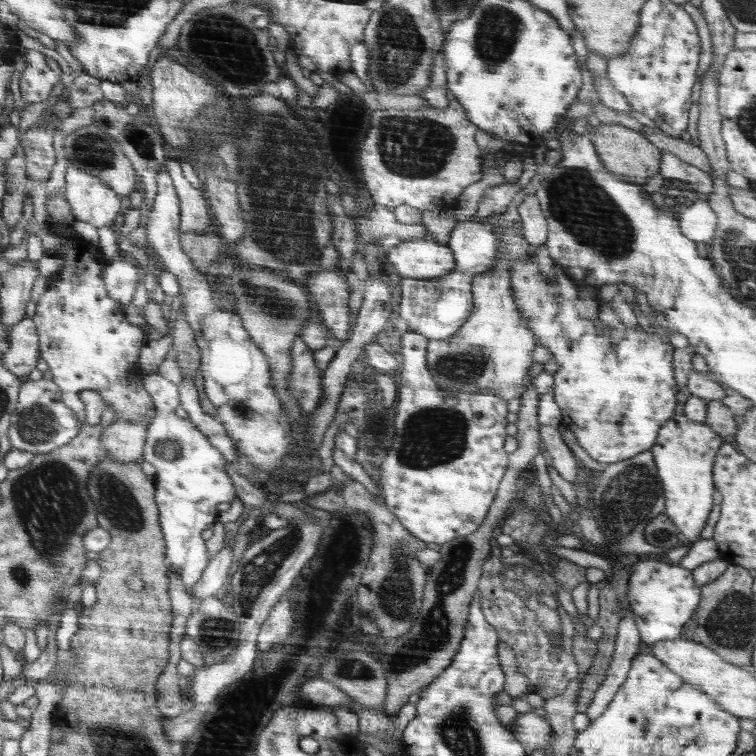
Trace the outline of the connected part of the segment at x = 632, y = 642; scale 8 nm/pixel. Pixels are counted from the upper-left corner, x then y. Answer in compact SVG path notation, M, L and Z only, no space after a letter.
M629 606L624 618L619 622L615 651L608 667L606 679L598 685L598 689L596 689L592 701L588 703L588 709L585 712L591 721L596 720L604 712L620 685L626 680L632 659L638 654L640 642L642 640L638 634L638 626L634 622L634 608Z

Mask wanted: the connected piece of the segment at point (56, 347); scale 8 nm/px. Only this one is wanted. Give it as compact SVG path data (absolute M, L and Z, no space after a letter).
M53 220L51 224L51 232L59 235L62 238L62 248L60 248L57 253L58 256L64 259L64 269L52 277L51 292L44 294L42 299L37 302L37 314L35 315L34 319L39 331L39 338L41 339L42 356L49 365L50 373L52 373L53 379L58 383L58 386L60 386L64 392L65 397L63 399L63 403L65 403L69 408L72 408L72 411L76 412L77 416L83 421L84 424L86 424L88 419L87 405L85 400L81 398L81 392L84 390L96 390L96 392L100 392L100 394L102 394L102 398L104 398L107 407L112 407L112 409L114 409L116 418L121 417L127 422L147 421L148 424L152 425L155 422L155 419L158 417L157 405L155 398L152 397L150 391L148 391L147 386L143 382L146 376L144 376L144 374L142 374L139 370L142 348L145 348L149 340L146 336L146 332L144 332L143 326L136 325L129 320L127 318L126 305L117 302L115 299L112 299L110 295L108 295L108 289L103 282L103 270L106 270L108 260L106 260L106 257L104 254L102 254L101 249L95 246L86 246L72 226L60 224L59 221Z

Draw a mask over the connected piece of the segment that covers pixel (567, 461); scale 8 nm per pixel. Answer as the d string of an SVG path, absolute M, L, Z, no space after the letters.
M539 426L540 440L545 450L544 454L550 460L552 468L558 471L562 478L574 484L578 459L568 448L558 428L552 426Z

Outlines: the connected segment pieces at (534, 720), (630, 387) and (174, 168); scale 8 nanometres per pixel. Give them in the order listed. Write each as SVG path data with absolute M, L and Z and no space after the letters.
M534 712L518 713L515 721L508 726L508 729L512 729L512 733L516 733L522 746L528 748L529 752L544 749L545 745L551 747L552 739L554 739L547 718Z
M520 258L520 261L515 263L515 269L511 274L512 282L515 288L515 300L516 305L519 307L519 311L527 319L529 330L535 332L535 338L537 346L544 346L548 352L554 355L554 362L559 364L559 369L553 375L554 377L554 389L553 396L556 405L561 410L562 425L572 430L576 436L578 444L588 452L590 458L597 460L604 464L611 465L618 461L627 461L628 459L635 457L637 454L643 453L646 450L651 450L652 446L656 444L659 438L660 426L663 426L674 417L674 406L676 406L676 380L674 380L674 368L672 368L672 352L674 347L670 344L663 343L658 336L648 336L646 332L642 332L641 328L632 329L632 326L624 326L624 322L615 314L614 308L610 306L610 302L605 302L594 296L592 298L578 298L568 299L562 298L557 290L557 284L553 287L548 285L546 278L540 273L538 269L538 262L533 258Z
M170 158L168 171L174 177L181 198L182 232L206 233L213 226L213 217L210 206L205 200L205 192L202 188L192 186L192 182L184 176L184 168L180 165L180 161Z

